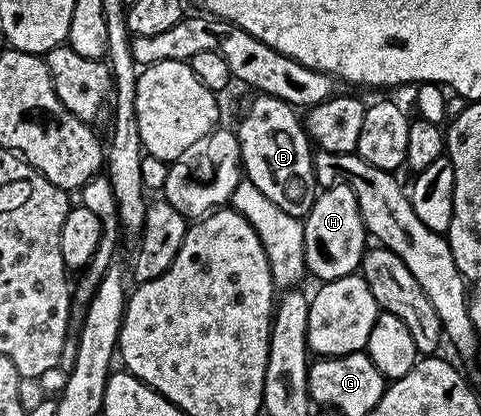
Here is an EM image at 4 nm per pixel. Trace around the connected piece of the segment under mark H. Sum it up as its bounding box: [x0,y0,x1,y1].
[303,185,367,282]

